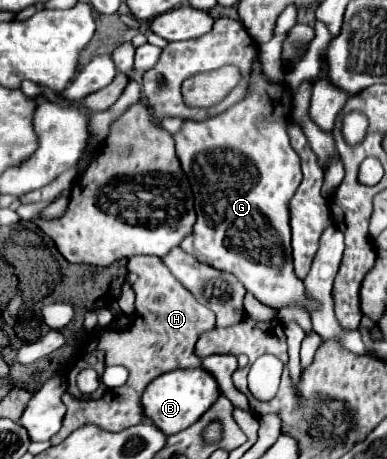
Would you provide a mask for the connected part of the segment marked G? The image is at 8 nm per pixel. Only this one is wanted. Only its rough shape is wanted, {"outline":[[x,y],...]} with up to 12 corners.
{"outline":[[260,59],[248,97],[174,135],[198,221],[180,247],[312,307],[288,201],[290,91]]}

